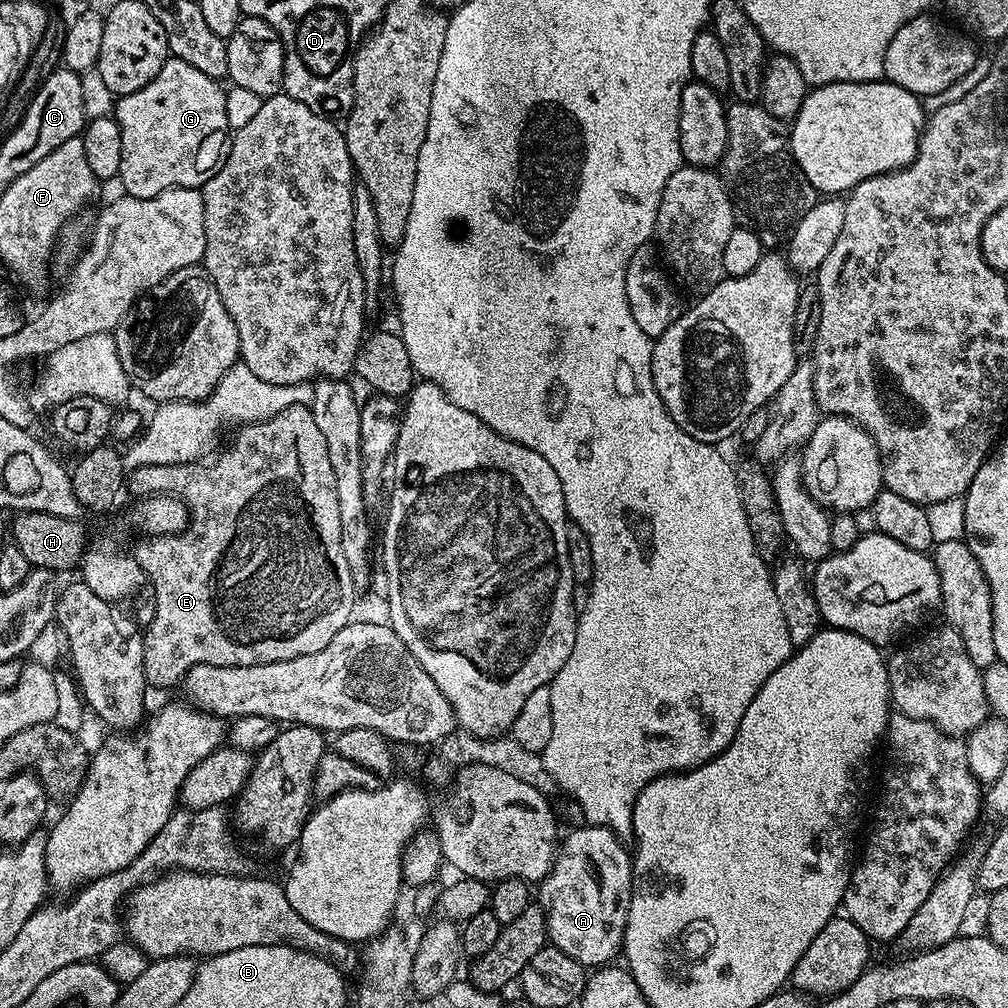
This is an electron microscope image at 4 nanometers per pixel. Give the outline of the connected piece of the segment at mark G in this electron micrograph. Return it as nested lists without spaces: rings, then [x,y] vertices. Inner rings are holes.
[[[169,58],[162,70],[142,90],[119,97],[114,104],[114,118],[122,130],[122,166],[118,184],[134,198],[155,198],[171,188],[198,188],[220,169],[230,143],[226,116],[225,89],[206,78],[202,70],[194,70],[190,62]]]

